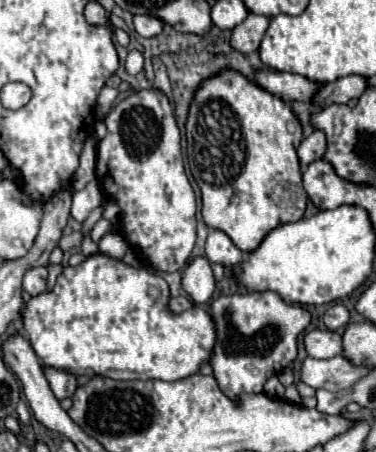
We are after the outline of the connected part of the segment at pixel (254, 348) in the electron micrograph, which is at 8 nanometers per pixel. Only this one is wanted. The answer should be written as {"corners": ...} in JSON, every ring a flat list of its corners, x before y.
{"corners":[[272,291,222,295,212,301,210,313,218,329,218,341,210,365,222,393,230,399,244,393,262,393,264,383,296,359,296,337,310,325,310,313,306,309,284,303]]}

